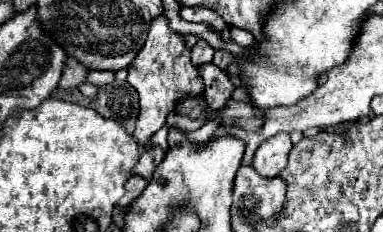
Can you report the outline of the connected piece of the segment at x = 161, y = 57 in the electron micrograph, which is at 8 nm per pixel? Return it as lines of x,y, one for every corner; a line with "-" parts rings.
156,16
156,20
152,20
148,38
146,38
142,50
138,52
134,62
128,66
126,82
140,96
140,116
138,116
136,132
134,132
140,146
146,146
148,140
152,138
152,134
166,124
166,116
176,108
176,102
182,96
200,94
204,88
198,68
192,66
190,48
186,48
182,34
174,32
168,26
168,20
164,16

